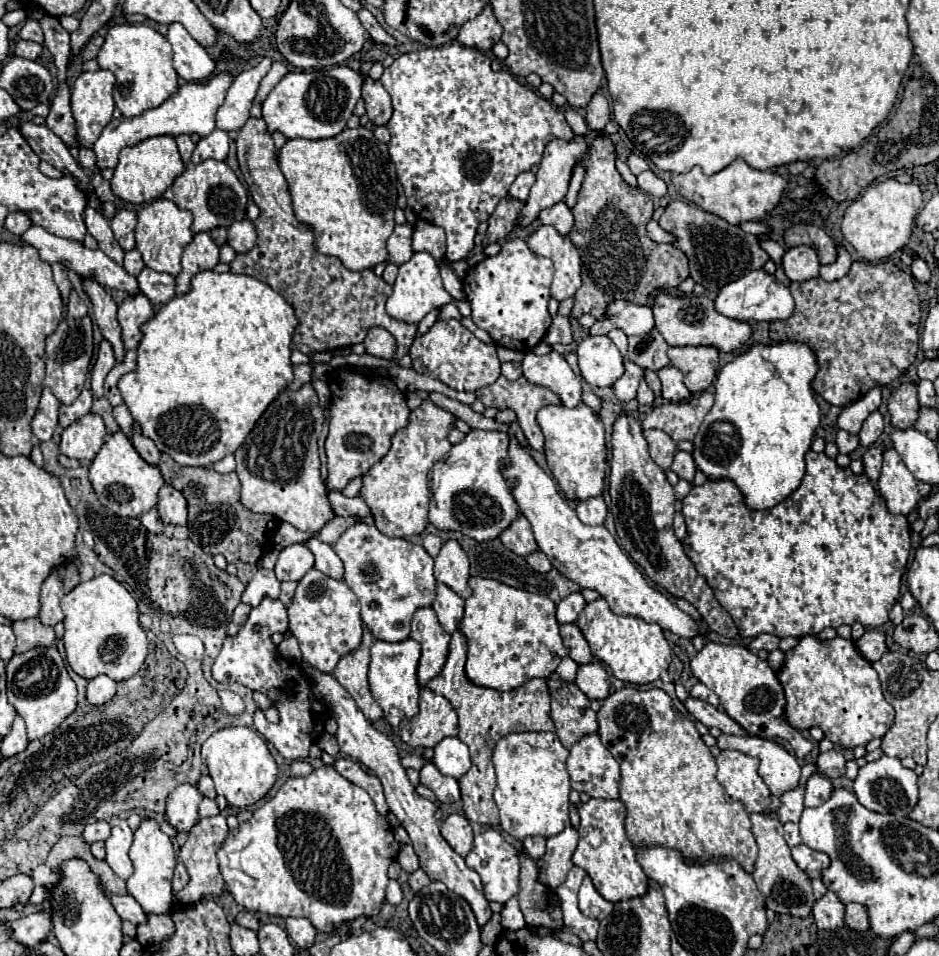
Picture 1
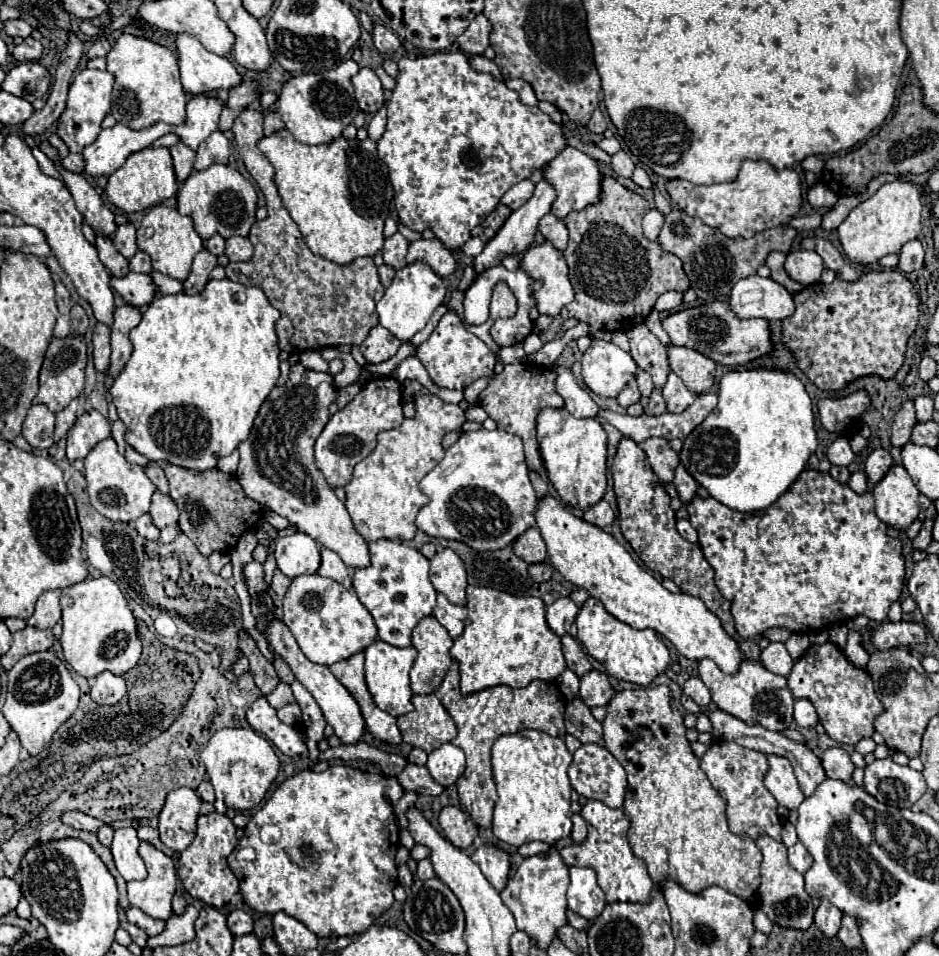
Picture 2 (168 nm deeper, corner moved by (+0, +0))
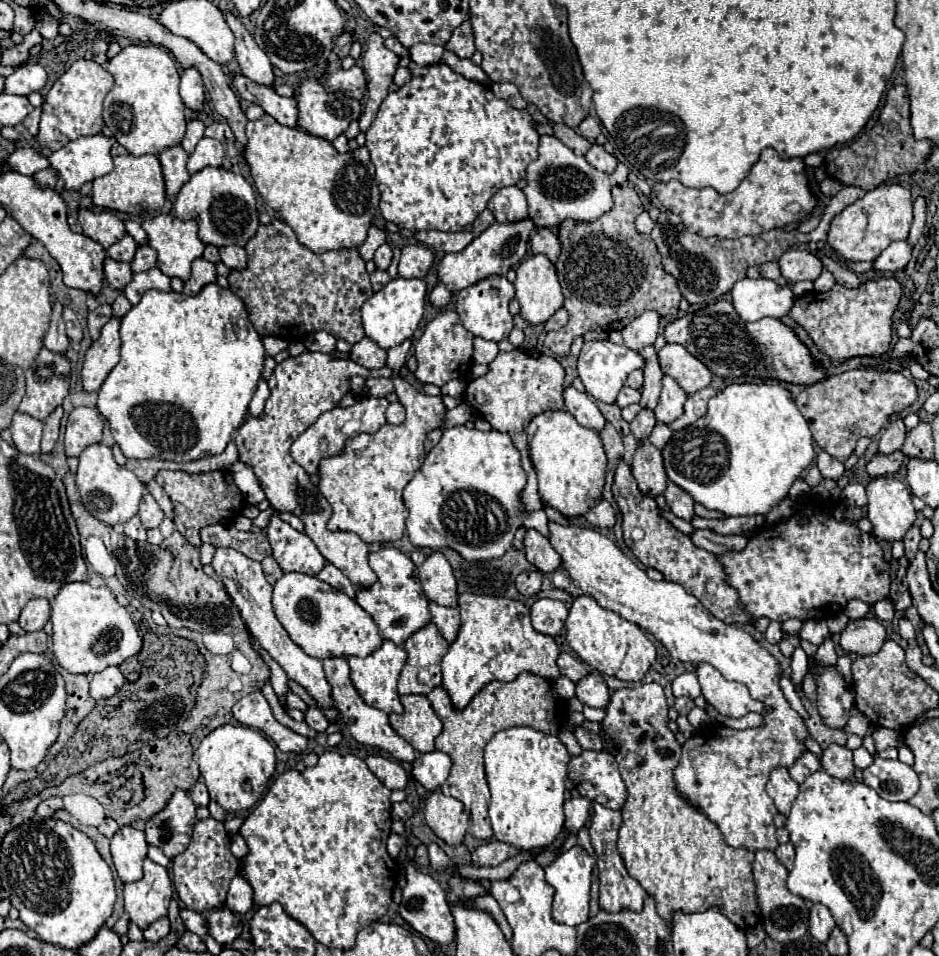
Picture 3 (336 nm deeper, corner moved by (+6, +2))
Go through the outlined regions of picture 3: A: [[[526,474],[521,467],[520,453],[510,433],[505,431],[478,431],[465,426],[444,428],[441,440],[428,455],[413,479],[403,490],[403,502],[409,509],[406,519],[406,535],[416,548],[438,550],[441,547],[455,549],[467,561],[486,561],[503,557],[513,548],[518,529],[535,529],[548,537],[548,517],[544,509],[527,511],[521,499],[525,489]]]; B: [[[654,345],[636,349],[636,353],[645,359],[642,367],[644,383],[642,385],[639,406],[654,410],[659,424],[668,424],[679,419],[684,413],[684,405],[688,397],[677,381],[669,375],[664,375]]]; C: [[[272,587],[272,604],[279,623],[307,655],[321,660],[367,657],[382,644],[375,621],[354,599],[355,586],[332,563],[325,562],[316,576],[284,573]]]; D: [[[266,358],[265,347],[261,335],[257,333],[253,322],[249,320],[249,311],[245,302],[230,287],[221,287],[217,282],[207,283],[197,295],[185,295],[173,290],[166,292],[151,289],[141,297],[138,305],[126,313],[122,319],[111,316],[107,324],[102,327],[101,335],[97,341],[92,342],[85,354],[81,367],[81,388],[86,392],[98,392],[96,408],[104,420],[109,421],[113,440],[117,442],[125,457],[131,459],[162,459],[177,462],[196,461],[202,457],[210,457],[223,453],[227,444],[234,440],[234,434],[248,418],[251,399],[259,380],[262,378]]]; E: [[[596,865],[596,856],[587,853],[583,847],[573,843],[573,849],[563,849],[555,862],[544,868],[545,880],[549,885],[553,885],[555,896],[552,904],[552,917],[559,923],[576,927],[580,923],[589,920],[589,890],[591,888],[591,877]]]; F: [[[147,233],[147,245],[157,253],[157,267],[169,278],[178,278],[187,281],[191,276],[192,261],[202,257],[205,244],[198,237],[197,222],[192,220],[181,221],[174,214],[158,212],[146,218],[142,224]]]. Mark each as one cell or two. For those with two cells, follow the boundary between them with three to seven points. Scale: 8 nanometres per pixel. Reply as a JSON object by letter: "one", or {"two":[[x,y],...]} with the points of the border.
{"A":"one","B":{"two":[[664,375],[661,379],[661,390],[654,410]]},"C":{"two":[[315,576],[344,592],[350,598],[353,598]]},"D":{"two":[[121,319],[118,330],[120,336],[119,360],[108,372],[98,391]]},"E":"one","F":"one"}

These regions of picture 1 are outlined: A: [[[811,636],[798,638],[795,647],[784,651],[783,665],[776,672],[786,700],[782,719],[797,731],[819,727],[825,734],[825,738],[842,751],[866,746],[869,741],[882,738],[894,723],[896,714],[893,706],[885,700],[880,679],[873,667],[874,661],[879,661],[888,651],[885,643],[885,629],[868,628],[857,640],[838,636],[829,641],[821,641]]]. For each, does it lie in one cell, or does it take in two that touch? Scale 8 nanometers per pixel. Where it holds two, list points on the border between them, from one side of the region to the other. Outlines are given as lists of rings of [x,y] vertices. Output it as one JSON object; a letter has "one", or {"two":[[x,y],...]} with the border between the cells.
{"A":{"two":[[854,640],[856,648],[872,664]]}}

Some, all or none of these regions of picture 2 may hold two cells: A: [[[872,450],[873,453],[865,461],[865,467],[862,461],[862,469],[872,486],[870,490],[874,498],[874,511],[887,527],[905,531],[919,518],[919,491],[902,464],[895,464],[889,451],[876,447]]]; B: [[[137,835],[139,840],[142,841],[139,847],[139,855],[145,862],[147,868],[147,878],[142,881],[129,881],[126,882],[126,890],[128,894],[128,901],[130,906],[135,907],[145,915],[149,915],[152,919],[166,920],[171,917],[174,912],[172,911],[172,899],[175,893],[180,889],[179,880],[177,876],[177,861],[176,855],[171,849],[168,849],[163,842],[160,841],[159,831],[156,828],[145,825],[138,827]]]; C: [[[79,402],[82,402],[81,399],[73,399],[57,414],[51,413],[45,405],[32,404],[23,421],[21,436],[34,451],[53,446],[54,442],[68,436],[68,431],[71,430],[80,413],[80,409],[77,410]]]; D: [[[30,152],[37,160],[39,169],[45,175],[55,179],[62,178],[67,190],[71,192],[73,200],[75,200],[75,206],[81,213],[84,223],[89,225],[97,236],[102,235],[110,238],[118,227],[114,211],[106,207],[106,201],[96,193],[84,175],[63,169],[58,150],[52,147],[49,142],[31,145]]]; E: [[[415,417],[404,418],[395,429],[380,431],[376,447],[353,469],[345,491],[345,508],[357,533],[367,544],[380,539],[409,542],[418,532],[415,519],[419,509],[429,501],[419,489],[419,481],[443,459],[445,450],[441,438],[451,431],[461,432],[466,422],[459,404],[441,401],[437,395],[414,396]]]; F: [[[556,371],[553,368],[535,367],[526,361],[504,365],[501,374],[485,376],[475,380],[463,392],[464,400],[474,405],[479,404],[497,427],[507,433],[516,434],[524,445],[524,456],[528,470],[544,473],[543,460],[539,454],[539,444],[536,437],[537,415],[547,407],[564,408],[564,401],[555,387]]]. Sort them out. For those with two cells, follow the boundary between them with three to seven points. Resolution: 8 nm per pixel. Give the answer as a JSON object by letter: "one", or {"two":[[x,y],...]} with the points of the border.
{"A":{"two":[[896,464],[877,482],[871,485]]},"B":{"two":[[142,842],[148,842],[174,858]]},"C":{"two":[[56,414],[53,426],[54,441]]},"D":{"two":[[37,145],[52,160],[61,177]]},"E":"one","F":{"two":[[492,376],[486,387],[476,397],[477,403]]}}

